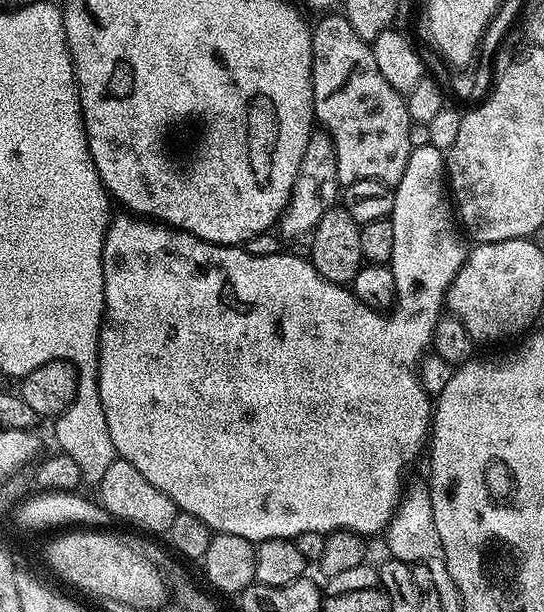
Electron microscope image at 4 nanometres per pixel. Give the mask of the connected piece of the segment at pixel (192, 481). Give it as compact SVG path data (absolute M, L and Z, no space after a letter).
M431 144L412 149L403 179L399 179L393 189L391 220L395 231L395 251L391 268L395 275L397 300L388 315L368 309L352 288L323 279L312 260L305 258L304 261L293 253L248 253L248 248L216 245L140 215L124 216L114 216L105 233L101 256L105 320L101 322L101 334L97 336L97 386L103 415L107 415L107 431L111 431L114 454L120 460L131 463L131 467L135 467L147 483L159 487L163 495L176 503L180 512L203 519L214 533L239 535L254 543L280 537L292 539L303 535L303 531L319 531L328 535L336 529L349 529L362 535L380 534L393 518L393 510L402 496L401 472L405 464L415 460L420 453L422 456L423 446L431 433L431 397L421 385L419 362L433 344L433 332L443 316L445 295L467 256L466 238L459 228L447 192L446 154Z

